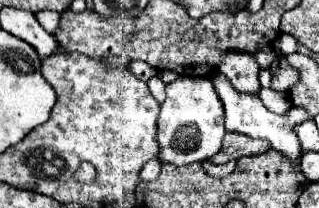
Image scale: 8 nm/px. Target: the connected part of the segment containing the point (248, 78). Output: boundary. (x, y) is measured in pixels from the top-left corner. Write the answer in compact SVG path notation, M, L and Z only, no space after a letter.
M224 52L218 70L224 72L224 76L228 76L228 80L232 82L232 88L236 88L236 92L250 92L250 94L258 96L262 86L258 80L260 68L258 68L254 56L250 56L246 52Z

